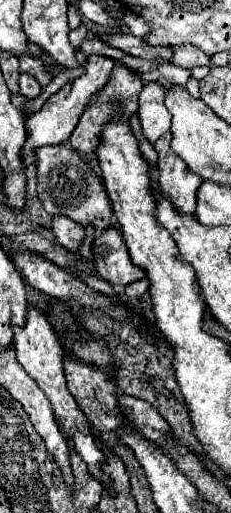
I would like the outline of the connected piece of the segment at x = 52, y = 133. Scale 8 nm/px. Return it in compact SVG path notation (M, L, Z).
M90 56L88 58L88 64L86 64L86 72L68 82L64 88L58 90L58 94L52 94L38 112L34 112L32 116L28 116L26 120L26 128L28 128L28 140L26 140L26 146L24 146L24 158L30 158L34 154L36 148L40 146L56 146L56 144L62 144L70 138L70 134L74 132L76 124L78 124L78 118L82 116L84 108L88 106L90 98L100 90L104 88L104 84L108 82L110 78L110 72L114 68L114 62L106 56Z

